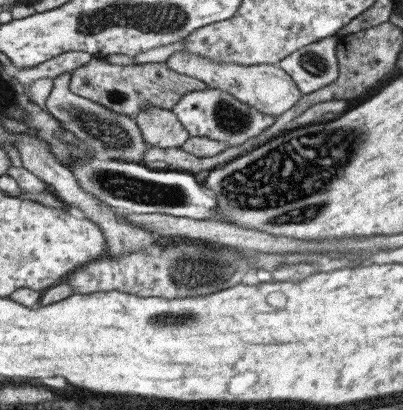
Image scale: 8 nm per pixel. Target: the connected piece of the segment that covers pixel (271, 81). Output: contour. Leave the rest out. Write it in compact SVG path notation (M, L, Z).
M182 51L172 53L165 63L170 70L201 80L210 89L214 88L227 92L238 102L253 107L258 112L274 118L281 116L286 110L294 107L294 104L302 95L296 83L278 64L241 65L233 62L217 63L212 59L183 53Z

